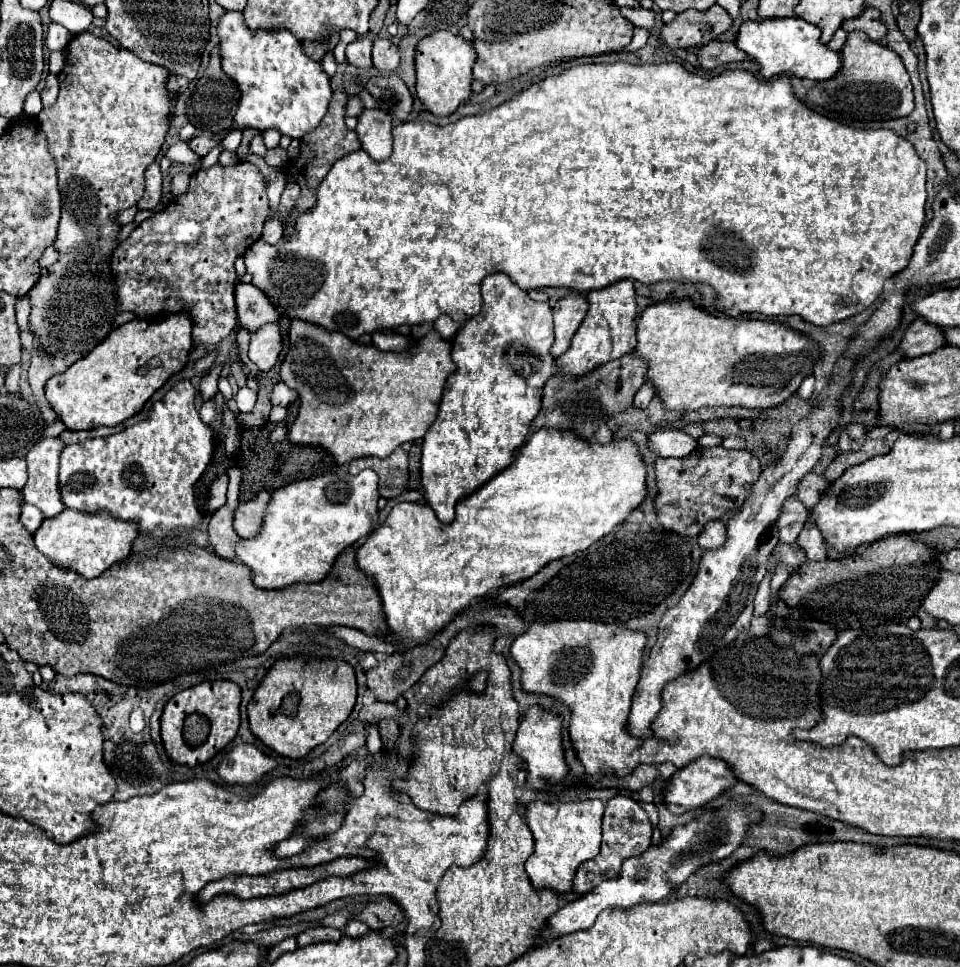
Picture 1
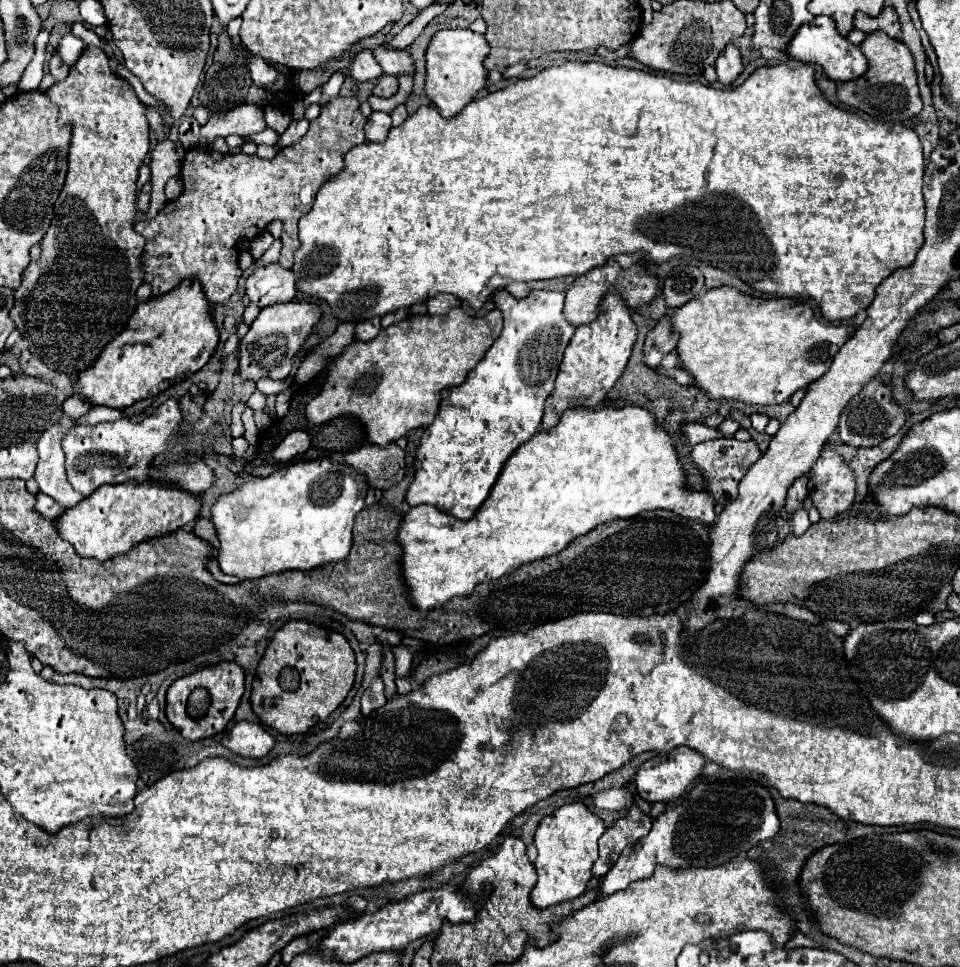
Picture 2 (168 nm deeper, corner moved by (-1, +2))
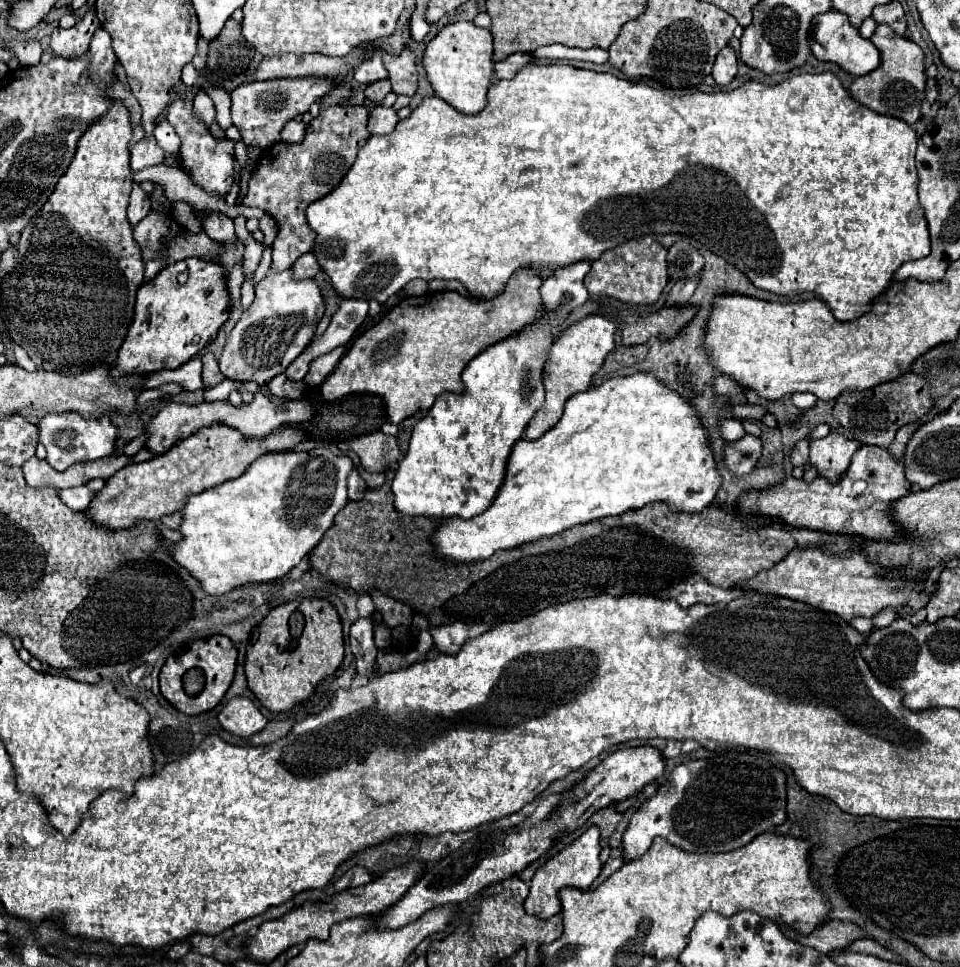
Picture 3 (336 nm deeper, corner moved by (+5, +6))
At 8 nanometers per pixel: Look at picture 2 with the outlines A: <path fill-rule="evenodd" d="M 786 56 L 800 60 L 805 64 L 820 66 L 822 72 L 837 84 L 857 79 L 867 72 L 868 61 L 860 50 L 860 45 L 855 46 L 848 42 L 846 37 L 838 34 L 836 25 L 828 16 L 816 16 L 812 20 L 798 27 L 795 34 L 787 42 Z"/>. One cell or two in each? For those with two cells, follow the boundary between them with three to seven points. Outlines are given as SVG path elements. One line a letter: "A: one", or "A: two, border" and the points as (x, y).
A: one

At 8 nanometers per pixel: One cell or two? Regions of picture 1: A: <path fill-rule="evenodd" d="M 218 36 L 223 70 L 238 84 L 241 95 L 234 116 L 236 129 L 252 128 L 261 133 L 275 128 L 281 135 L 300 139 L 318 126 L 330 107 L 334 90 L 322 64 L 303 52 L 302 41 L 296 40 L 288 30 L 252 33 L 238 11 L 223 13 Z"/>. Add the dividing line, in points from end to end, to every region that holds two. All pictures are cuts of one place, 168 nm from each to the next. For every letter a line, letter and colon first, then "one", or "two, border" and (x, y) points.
A: one

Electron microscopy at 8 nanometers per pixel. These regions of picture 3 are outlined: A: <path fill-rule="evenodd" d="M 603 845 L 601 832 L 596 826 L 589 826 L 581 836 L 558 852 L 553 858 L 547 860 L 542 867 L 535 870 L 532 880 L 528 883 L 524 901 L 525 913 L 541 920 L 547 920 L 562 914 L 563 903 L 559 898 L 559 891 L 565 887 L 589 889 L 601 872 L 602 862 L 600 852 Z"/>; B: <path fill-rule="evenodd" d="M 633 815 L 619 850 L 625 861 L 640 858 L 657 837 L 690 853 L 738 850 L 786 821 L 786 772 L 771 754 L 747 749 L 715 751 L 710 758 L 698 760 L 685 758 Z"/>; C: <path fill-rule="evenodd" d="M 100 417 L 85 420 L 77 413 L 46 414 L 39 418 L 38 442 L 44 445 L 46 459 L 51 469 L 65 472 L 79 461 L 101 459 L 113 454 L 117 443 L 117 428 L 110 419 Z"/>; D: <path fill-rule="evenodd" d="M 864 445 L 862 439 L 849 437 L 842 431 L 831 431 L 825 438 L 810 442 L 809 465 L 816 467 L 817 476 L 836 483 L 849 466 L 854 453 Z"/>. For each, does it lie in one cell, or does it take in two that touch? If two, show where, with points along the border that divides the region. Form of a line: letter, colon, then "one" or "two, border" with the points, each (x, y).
A: one
B: one
C: one
D: one

